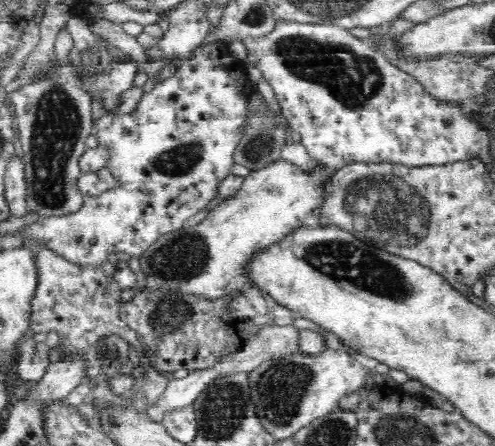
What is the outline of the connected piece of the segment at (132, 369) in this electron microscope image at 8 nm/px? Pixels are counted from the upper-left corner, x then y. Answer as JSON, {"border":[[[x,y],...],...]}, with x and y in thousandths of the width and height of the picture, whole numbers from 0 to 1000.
{"border":[[[40,538],[42,552],[57,552],[69,561],[77,574],[79,637],[71,664],[63,677],[63,704],[59,711],[59,733],[69,747],[97,747],[111,740],[119,747],[119,767],[125,776],[125,796],[133,796],[145,785],[158,785],[178,809],[176,857],[186,857],[186,872],[178,890],[170,890],[156,915],[178,937],[178,951],[190,962],[204,962],[204,944],[198,939],[192,908],[202,899],[232,901],[248,910],[267,910],[295,922],[315,892],[335,872],[341,852],[329,836],[315,832],[297,800],[295,780],[275,753],[275,742],[263,738],[255,722],[240,709],[242,659],[246,646],[234,630],[222,630],[212,608],[202,601],[170,599],[149,594],[133,585],[127,576],[115,574],[99,558],[81,549],[69,549],[57,538]]]}

